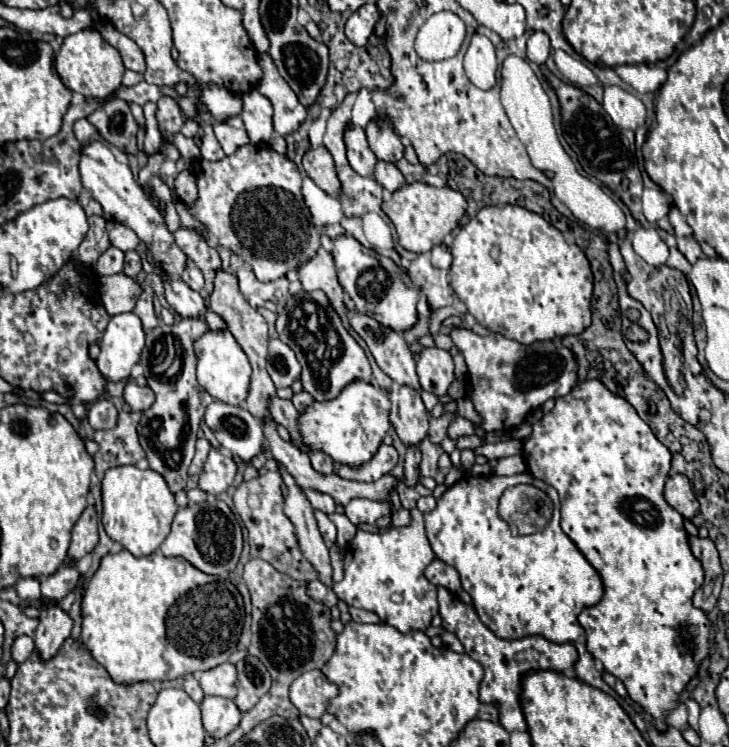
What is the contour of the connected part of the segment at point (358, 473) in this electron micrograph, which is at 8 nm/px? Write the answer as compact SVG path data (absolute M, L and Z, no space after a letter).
M380 444L380 448L376 450L376 454L368 462L364 462L362 466L340 466L338 474L342 478L348 478L348 480L374 482L374 480L382 478L384 474L388 474L394 468L396 462L398 462L396 448Z

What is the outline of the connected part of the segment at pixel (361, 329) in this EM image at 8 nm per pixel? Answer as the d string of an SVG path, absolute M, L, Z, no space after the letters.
M346 306L346 316L356 334L368 344L380 370L386 372L394 382L416 386L416 390L420 390L420 384L416 382L416 364L404 336L350 306Z

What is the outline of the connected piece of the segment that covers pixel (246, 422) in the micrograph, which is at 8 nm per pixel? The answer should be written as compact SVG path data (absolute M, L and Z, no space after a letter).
M214 400L204 410L204 422L212 428L216 440L232 454L238 454L244 462L250 462L252 456L260 454L260 446L264 442L262 424L256 422L248 410L224 406Z

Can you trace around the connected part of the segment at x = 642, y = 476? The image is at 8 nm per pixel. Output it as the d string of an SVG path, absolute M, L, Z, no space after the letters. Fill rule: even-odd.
M584 380L578 382L572 392L568 396L562 396L556 400L556 406L552 412L548 412L544 418L540 418L534 426L532 426L532 434L524 440L524 448L522 448L522 456L526 460L528 470L538 476L540 480L548 482L550 486L554 486L558 490L560 496L560 504L562 504L562 530L570 536L570 540L580 548L580 552L586 556L586 560L598 570L602 582L604 582L604 596L598 604L584 608L578 616L578 622L582 624L582 628L586 630L586 648L588 652L600 660L604 664L604 670L614 674L616 678L620 678L628 690L628 696L638 702L652 718L658 730L666 730L666 722L664 722L664 714L670 712L676 704L678 704L678 694L684 692L684 686L688 684L688 680L700 672L702 668L702 660L708 656L710 652L710 618L706 618L706 614L696 608L692 604L692 596L698 590L698 586L702 586L702 576L704 570L700 566L700 562L692 556L690 546L688 546L688 534L684 530L684 518L664 500L664 482L668 478L670 472L670 460L672 454L668 452L668 448L664 444L658 442L658 438L654 436L654 432L650 430L650 426L636 414L636 410L622 398L616 396L614 392L610 392L602 380Z

